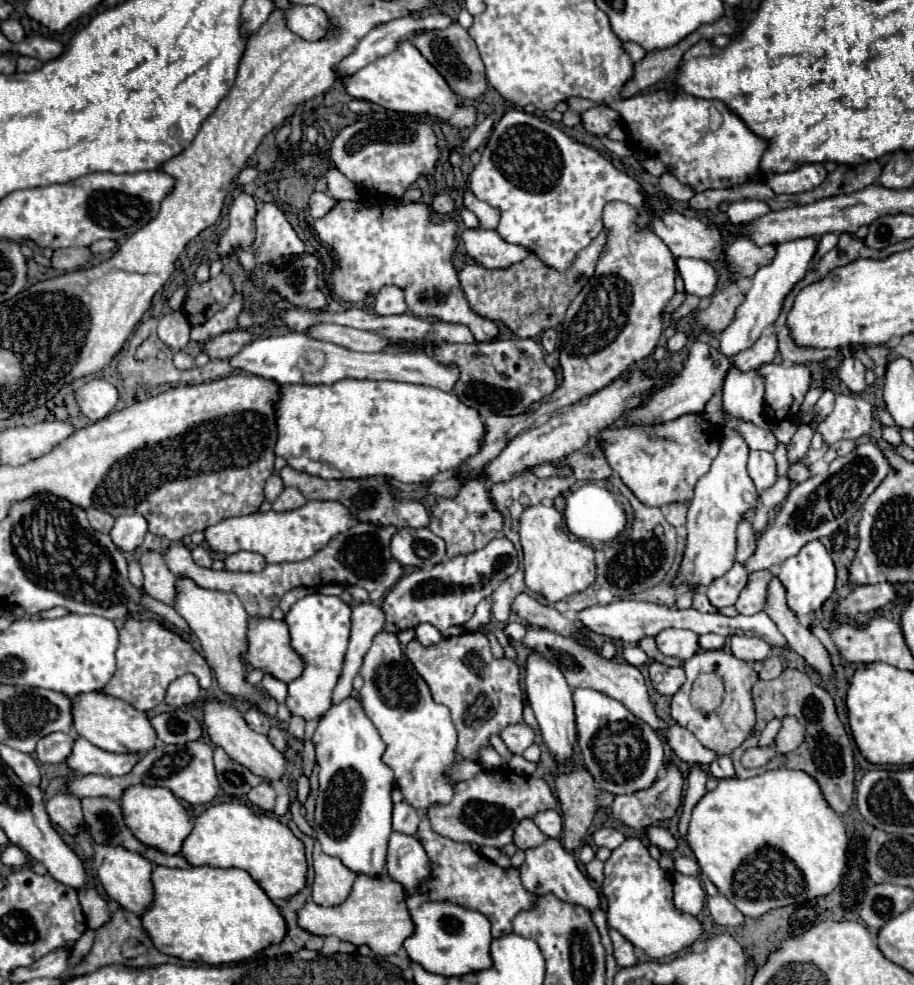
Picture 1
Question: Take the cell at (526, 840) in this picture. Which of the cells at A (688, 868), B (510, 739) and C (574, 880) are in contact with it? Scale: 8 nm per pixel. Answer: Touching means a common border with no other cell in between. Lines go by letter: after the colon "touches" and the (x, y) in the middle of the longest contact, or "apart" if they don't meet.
A: apart
B: apart
C: touches (537, 846)

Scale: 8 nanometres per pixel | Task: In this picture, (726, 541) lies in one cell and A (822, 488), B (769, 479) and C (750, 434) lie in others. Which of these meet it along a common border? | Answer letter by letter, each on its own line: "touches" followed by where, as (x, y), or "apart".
A: touches (720, 576)
B: touches (749, 474)
C: touches (741, 435)

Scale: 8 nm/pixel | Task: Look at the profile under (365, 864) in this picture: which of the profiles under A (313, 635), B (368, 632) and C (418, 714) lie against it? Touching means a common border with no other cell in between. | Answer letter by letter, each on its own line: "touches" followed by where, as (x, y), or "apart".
A: touches (325, 712)
B: touches (343, 699)
C: touches (379, 736)

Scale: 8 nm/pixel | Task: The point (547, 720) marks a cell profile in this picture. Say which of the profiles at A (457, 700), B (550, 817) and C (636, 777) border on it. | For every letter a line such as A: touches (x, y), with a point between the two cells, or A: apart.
A: touches (522, 687)
B: apart
C: touches (575, 717)

